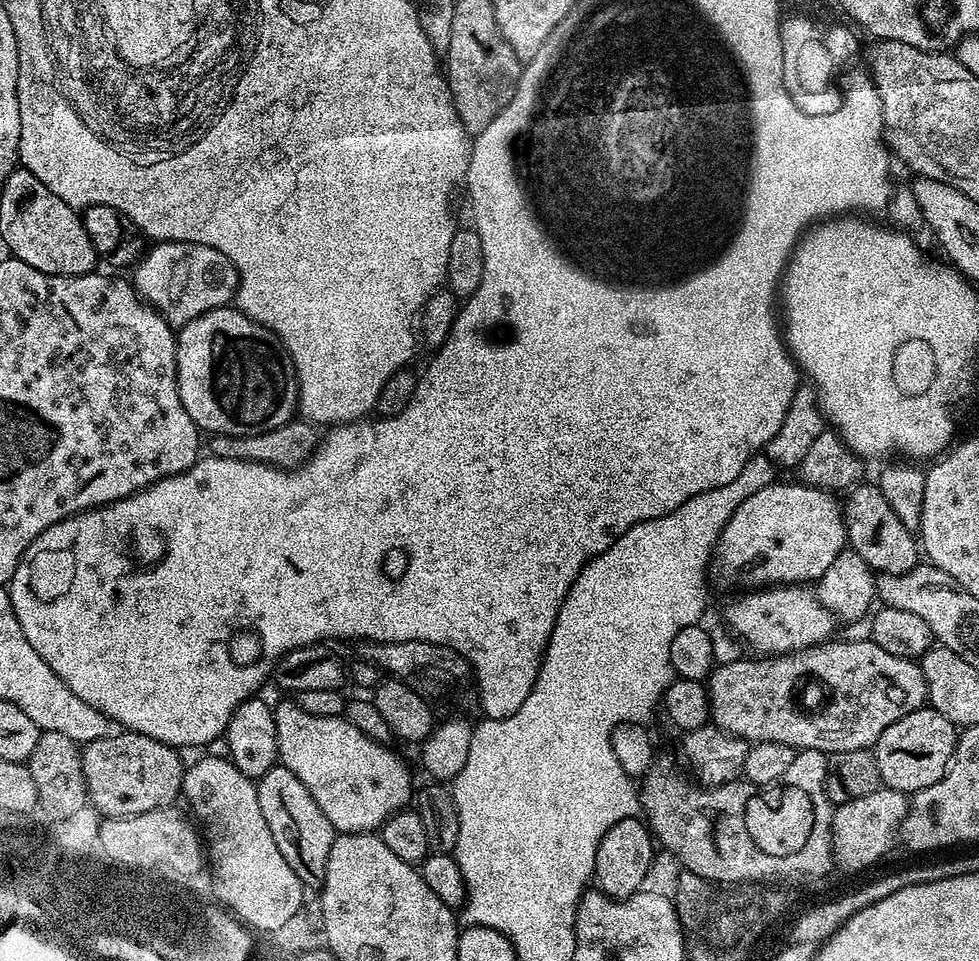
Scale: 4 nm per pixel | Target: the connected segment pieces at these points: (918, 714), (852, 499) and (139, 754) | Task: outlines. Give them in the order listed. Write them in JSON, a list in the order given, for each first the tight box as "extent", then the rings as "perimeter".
[{"extent":[874,706,957,794],"perimeter":[[[931,706],[914,710],[906,714],[906,718],[898,718],[894,726],[882,730],[874,745],[881,785],[905,794],[915,794],[926,786],[934,786],[952,763],[957,735],[957,725],[952,724],[950,718],[942,718],[942,714]]]},{"extent":[842,482,918,574],"perimeter":[[[861,482],[847,493],[848,501],[842,504],[844,513],[844,534],[847,547],[855,550],[873,570],[879,574],[906,574],[918,563],[918,540],[913,529],[902,526],[898,514],[890,507],[890,502],[882,498],[882,490],[875,483]]]},{"extent":[80,730,185,817],"perimeter":[[[127,730],[117,731],[92,740],[83,745],[80,753],[82,770],[84,771],[84,785],[88,791],[88,800],[91,807],[95,809],[101,817],[110,816],[137,816],[146,814],[155,808],[167,808],[173,803],[175,796],[181,795],[184,787],[185,761],[180,761],[181,753],[168,744],[158,742],[154,738],[146,738],[137,732]]]}]

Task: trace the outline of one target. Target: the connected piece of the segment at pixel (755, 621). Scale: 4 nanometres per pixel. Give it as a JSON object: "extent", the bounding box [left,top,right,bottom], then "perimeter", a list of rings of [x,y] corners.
{"extent":[724,584,838,657],"perimeter":[[[786,584],[783,586],[760,586],[755,590],[744,590],[741,596],[736,596],[724,608],[724,620],[728,628],[736,636],[741,636],[750,647],[753,653],[761,657],[784,656],[787,652],[801,652],[807,648],[813,648],[819,644],[827,644],[833,639],[832,632],[838,625],[837,617],[833,616],[826,606],[817,598],[811,587],[798,584]]]}

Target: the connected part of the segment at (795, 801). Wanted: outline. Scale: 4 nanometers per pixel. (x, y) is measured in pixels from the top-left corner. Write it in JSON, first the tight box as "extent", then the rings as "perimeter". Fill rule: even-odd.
{"extent":[744,782,822,862],"perimeter":[[[779,782],[775,784],[752,784],[752,796],[744,800],[744,836],[760,852],[760,856],[768,856],[773,862],[779,862],[789,859],[791,855],[799,855],[807,848],[808,840],[814,835],[816,822],[818,821],[818,812],[822,812],[818,806],[822,802],[812,798],[804,786],[781,786]]]}

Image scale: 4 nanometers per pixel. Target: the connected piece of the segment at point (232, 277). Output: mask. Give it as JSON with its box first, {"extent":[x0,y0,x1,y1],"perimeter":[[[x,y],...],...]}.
{"extent":[130,240,240,326],"perimeter":[[[181,240],[153,243],[136,261],[132,274],[130,283],[140,299],[152,305],[173,326],[183,326],[210,310],[231,305],[240,282],[240,275],[226,254]]]}

